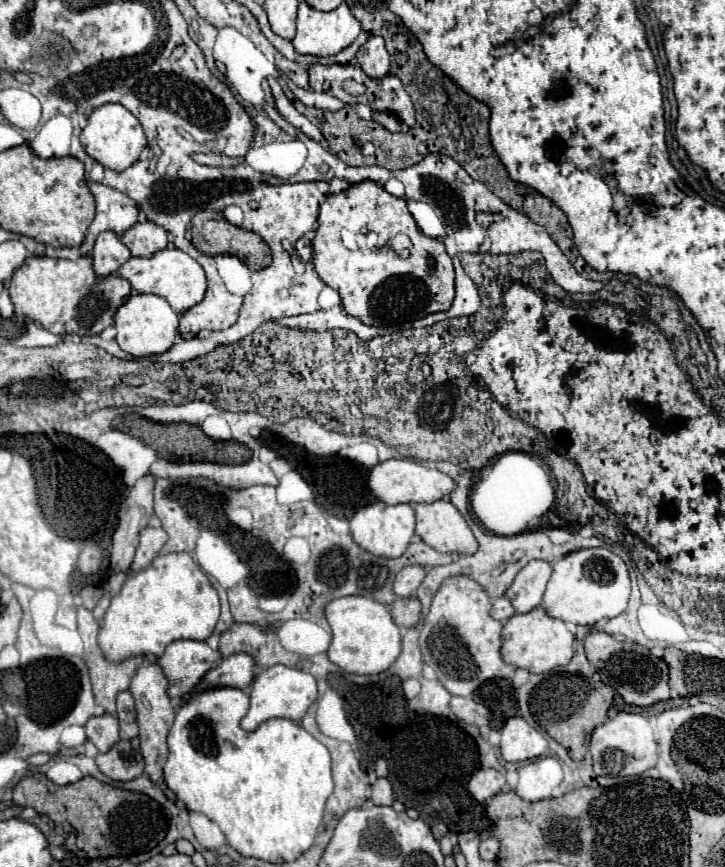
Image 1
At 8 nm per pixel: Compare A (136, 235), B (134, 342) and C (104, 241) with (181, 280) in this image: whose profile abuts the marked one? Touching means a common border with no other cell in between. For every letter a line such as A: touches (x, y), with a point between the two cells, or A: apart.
A: touches (152, 255)
B: touches (158, 296)
C: touches (122, 264)

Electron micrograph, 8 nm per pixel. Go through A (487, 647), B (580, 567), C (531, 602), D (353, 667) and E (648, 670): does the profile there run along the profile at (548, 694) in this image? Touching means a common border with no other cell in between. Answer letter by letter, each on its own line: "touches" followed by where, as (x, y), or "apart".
A: apart
B: apart
C: apart
D: apart
E: touches (609, 685)

